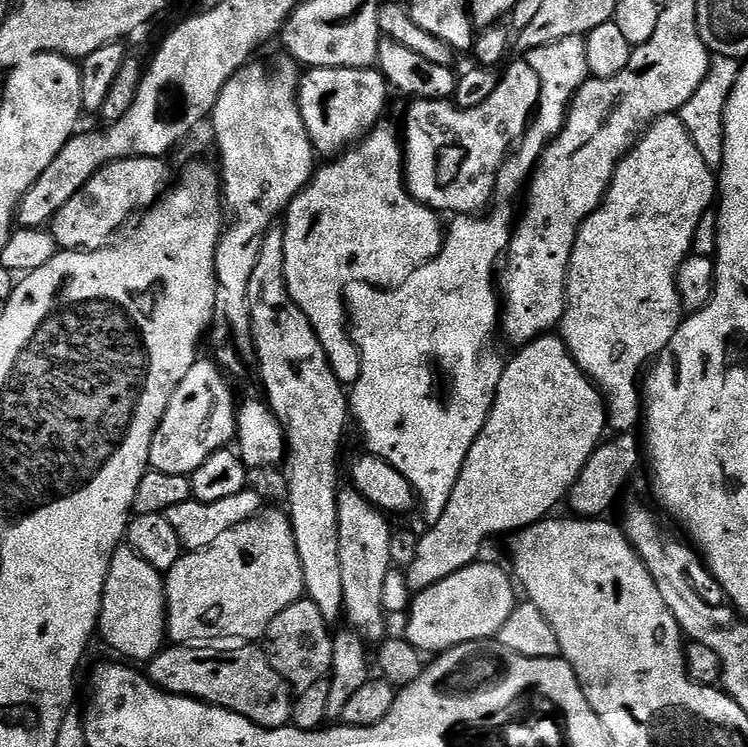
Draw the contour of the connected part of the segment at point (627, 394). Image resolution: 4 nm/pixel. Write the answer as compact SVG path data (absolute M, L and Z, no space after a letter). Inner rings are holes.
M679 115L664 116L637 139L628 155L620 159L619 164L616 165L616 173L610 182L608 192L604 196L604 201L600 203L598 210L594 210L594 214L590 214L590 218L586 218L582 222L582 226L578 230L578 238L574 242L574 250L572 251L572 261L568 267L568 304L564 307L564 316L558 325L558 335L570 350L574 362L578 362L584 375L600 389L608 414L607 427L613 433L632 434L637 431L635 428L639 424L641 427L642 373L655 361L656 357L662 354L662 350L666 350L670 338L674 338L674 334L678 330L682 319L682 309L680 295L676 289L676 275L680 267L684 265L685 260L693 255L692 243L694 242L695 231L702 221L702 216L713 207L717 196L718 180L714 175L714 170L704 161L702 154L698 154L698 146L694 146L694 138L690 136L686 126L680 121Z

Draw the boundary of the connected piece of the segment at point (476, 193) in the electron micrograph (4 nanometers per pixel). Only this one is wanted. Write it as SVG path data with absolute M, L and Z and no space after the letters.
M526 62L512 64L508 73L502 76L498 90L486 98L484 104L457 106L451 99L413 99L408 108L408 117L402 128L404 150L404 178L408 193L418 202L428 205L437 213L480 214L492 204L492 194L496 190L496 175L508 153L519 144L540 100L538 74Z

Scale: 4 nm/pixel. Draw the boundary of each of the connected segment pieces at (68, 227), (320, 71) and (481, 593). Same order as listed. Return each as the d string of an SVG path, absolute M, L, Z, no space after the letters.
M131 156L115 160L94 174L94 178L90 178L90 182L86 182L86 186L82 186L82 190L78 190L78 194L74 194L74 198L70 198L70 202L66 202L50 221L50 231L58 248L70 252L93 252L109 247L114 240L112 235L132 215L135 217L141 210L151 208L168 191L173 183L168 162L159 156Z
M375 67L370 68L310 68L301 75L302 111L309 125L320 124L332 140L351 145L368 135L381 123L388 108L388 80Z
M468 564L450 574L450 578L415 593L406 613L408 625L402 632L403 639L411 642L421 653L439 654L459 644L475 640L487 642L491 636L492 639L499 637L506 618L510 618L518 603L513 577L505 572L496 564Z

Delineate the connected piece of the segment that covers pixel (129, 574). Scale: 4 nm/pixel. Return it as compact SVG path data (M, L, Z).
M122 546L114 550L114 558L110 558L110 570L106 574L106 586L102 590L98 636L120 655L117 657L128 662L147 662L165 647L167 630L164 576L134 549Z

